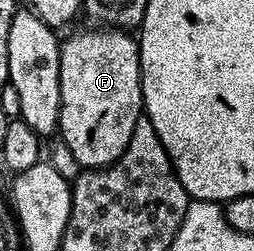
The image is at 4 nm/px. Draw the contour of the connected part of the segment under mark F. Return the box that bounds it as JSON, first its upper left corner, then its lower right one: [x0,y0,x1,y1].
[58,27,144,169]

